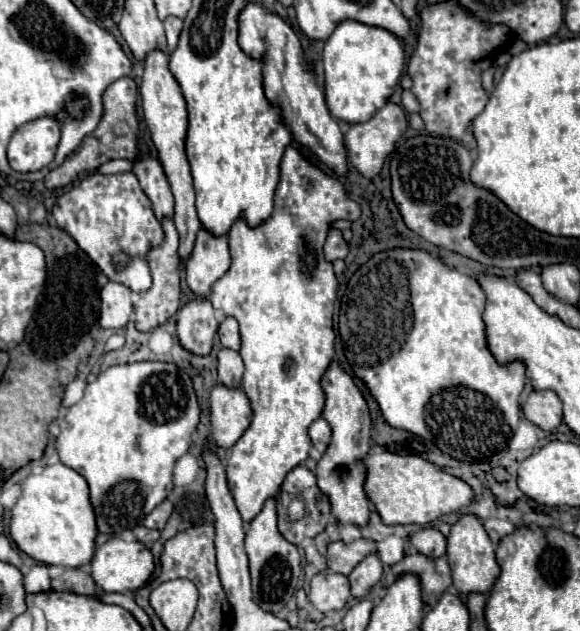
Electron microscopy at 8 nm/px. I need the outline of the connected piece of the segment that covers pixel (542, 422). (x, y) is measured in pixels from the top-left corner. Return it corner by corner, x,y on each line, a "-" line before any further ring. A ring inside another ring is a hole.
532,391
522,405
524,417
544,431
554,431
562,423
562,401
554,391

